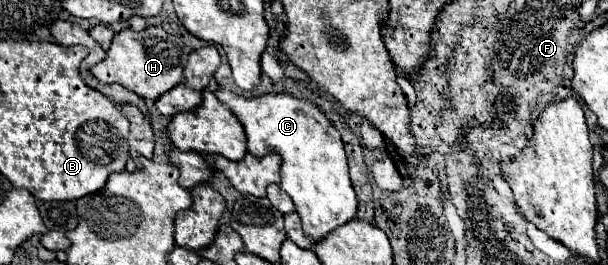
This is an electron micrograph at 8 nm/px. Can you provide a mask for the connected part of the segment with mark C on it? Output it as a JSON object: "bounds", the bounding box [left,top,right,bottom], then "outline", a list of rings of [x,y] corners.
{"bounds":[218,86,356,242],"outline":[[[218,86],[218,100],[232,108],[246,130],[248,152],[278,152],[282,156],[280,188],[294,200],[296,212],[302,218],[304,232],[312,242],[320,240],[338,224],[346,224],[356,216],[356,194],[350,184],[346,152],[340,132],[310,100],[292,94],[262,94],[244,98],[226,86]]]}

